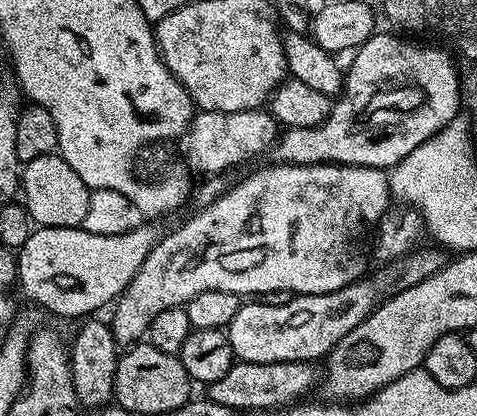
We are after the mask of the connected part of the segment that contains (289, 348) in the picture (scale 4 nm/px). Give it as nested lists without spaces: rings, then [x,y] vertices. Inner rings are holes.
[[[413,250],[401,263],[385,266],[376,275],[368,275],[353,281],[333,293],[322,295],[293,295],[290,303],[282,306],[268,306],[262,299],[252,299],[241,304],[238,315],[230,319],[227,327],[232,355],[236,361],[250,363],[282,363],[283,361],[310,361],[313,363],[327,358],[338,342],[358,323],[362,323],[376,308],[382,295],[401,293],[407,286],[420,283],[422,279],[436,274],[446,263],[441,250]]]

